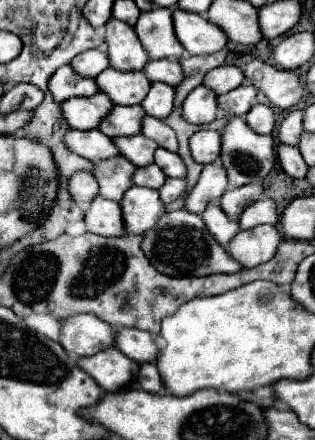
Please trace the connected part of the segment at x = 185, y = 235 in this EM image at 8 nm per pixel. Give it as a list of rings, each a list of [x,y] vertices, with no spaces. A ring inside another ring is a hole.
[[[187,209],[163,213],[155,229],[143,235],[141,247],[147,259],[151,261],[151,265],[159,273],[171,275],[171,277],[207,277],[215,273],[237,273],[243,269],[239,261],[229,257],[223,245],[217,245],[217,241],[213,241],[213,235],[209,233],[209,229],[205,229],[205,223],[201,221],[201,217],[195,213],[189,213]]]

